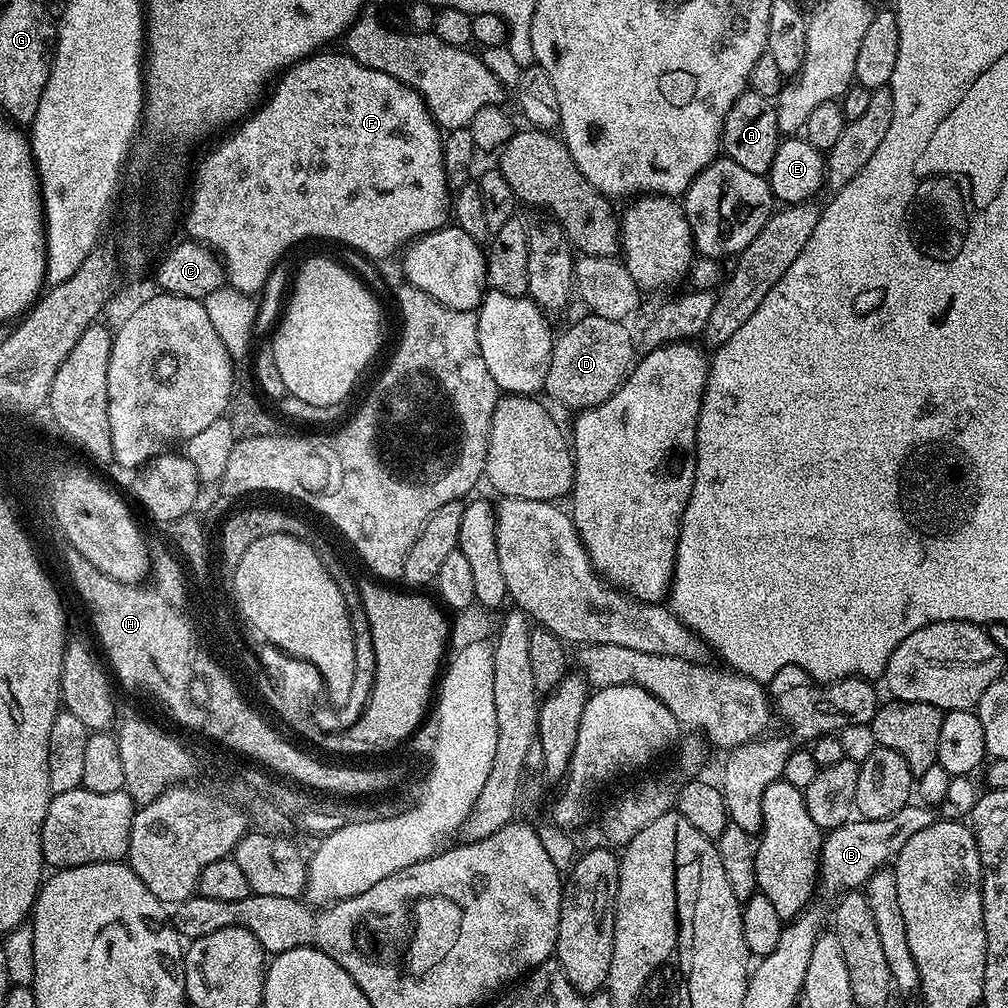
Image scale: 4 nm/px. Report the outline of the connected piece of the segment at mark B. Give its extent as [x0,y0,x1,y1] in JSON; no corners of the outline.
[818,775,982,897]

